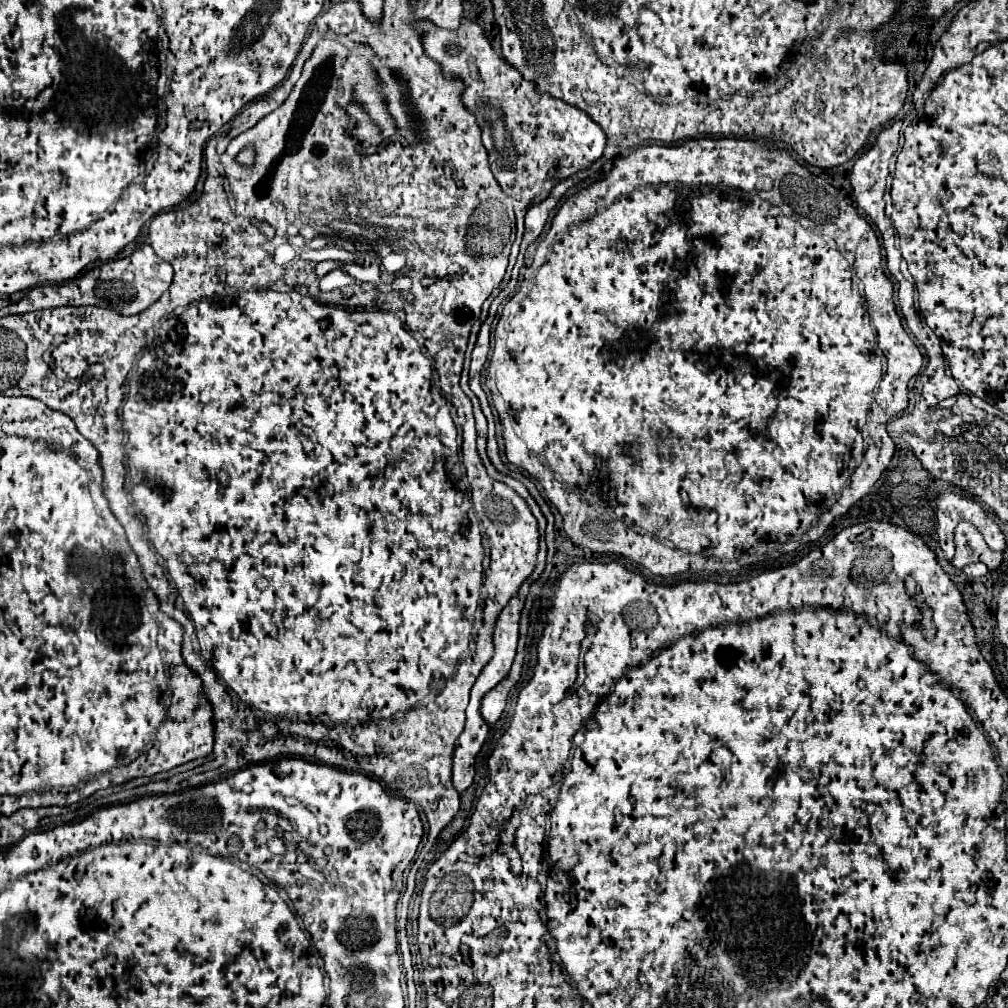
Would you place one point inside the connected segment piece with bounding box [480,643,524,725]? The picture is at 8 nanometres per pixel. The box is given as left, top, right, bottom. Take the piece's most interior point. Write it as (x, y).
(493, 704)

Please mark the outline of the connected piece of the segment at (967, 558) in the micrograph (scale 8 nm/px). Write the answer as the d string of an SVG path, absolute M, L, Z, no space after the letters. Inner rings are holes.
M960 523L954 529L954 543L956 543L956 555L952 559L952 563L962 569L968 563L974 561L984 561L990 569L996 569L1002 561L1002 553L994 553L988 549L988 545L984 543L980 531L970 525L970 523Z

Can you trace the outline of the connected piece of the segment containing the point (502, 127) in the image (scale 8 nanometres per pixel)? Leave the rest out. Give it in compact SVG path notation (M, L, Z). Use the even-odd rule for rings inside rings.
M462 17L460 29L454 29L454 31L436 29L436 25L424 25L424 51L434 61L440 61L440 65L444 65L444 69L448 69L448 73L456 73L456 77L464 77L464 85L468 85L468 89L464 89L464 97L460 97L460 101L464 101L466 109L474 109L472 113L476 115L478 125L482 129L482 143L488 151L492 175L502 185L502 191L510 199L514 199L516 227L518 227L518 235L522 235L524 213L528 211L528 207L544 201L544 197L548 197L548 193L552 191L554 185L576 175L578 171L588 169L594 161L598 161L602 157L602 153L606 149L604 129L600 129L600 125L596 125L596 121L592 121L592 117L588 117L588 113L584 113L582 109L576 109L548 93L536 91L536 83L526 81L514 65L506 63L506 59L502 59L492 49L492 43L486 37L484 27L468 17ZM502 137L510 139L506 153L502 151L504 149Z

